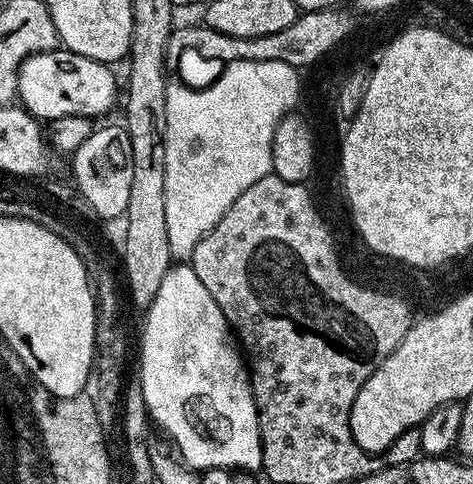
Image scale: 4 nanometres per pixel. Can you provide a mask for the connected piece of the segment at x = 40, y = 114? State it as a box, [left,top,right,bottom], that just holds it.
[16,51,117,121]

